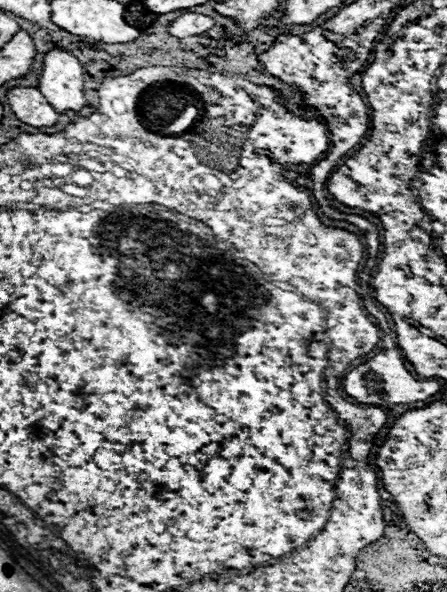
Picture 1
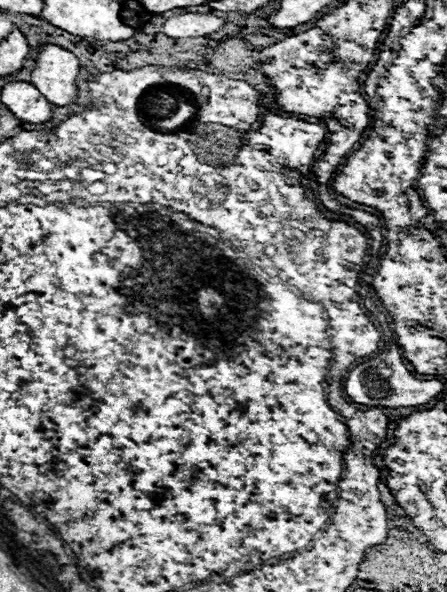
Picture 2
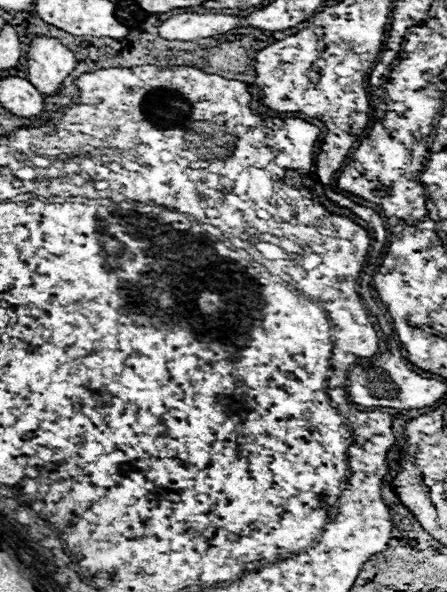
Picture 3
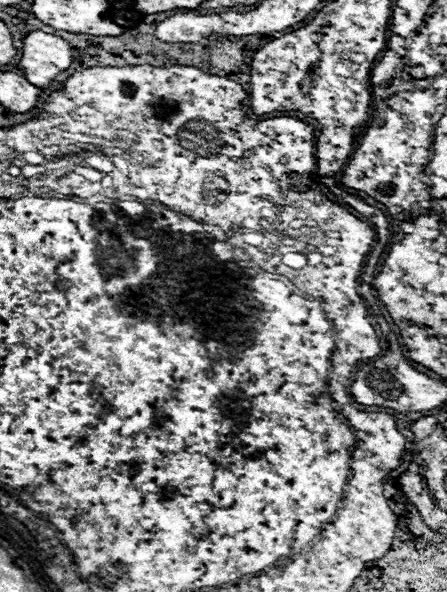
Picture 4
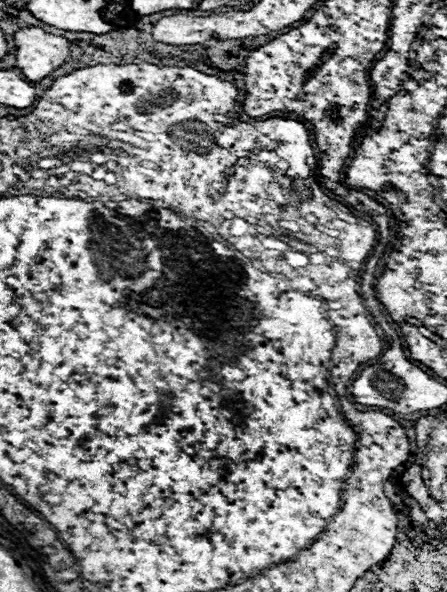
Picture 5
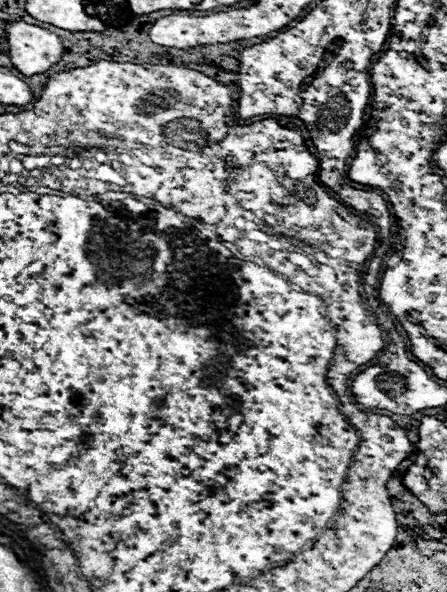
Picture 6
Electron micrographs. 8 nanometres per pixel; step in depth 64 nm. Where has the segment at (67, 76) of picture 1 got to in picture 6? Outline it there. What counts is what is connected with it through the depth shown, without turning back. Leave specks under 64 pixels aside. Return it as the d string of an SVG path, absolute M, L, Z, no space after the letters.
M10 22L6 24L6 32L12 66L26 76L46 72L64 56L62 40L40 26Z

